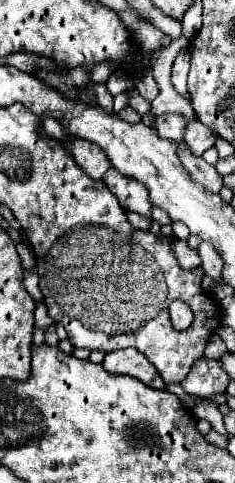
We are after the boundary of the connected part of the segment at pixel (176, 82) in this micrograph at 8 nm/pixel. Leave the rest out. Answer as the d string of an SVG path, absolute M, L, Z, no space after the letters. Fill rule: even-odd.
M182 49L178 53L178 57L174 59L174 69L172 69L172 85L180 95L186 95L186 75L188 75L188 63L190 63L190 55L186 49Z

